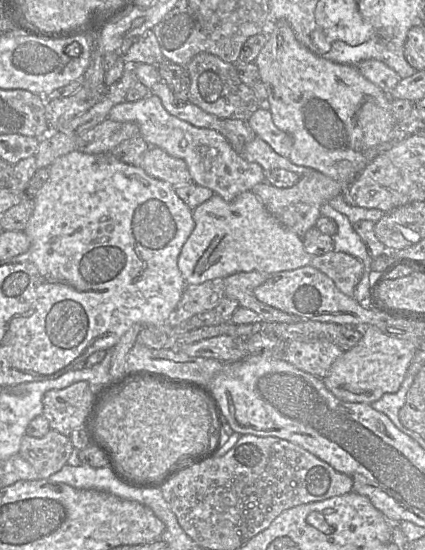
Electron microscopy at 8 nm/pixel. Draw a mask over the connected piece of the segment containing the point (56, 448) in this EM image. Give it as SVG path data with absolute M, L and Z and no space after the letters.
M50 429L41 438L24 435L19 454L40 474L40 479L49 479L67 464L73 449L69 437Z

